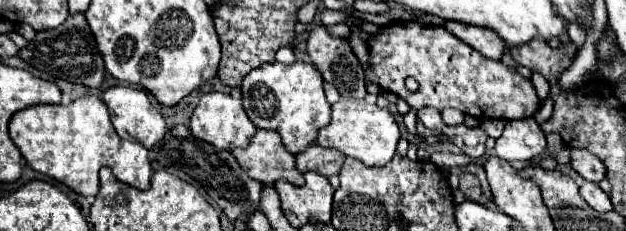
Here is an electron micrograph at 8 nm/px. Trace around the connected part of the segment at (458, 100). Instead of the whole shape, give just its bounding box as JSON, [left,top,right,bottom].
[366,21,540,119]

